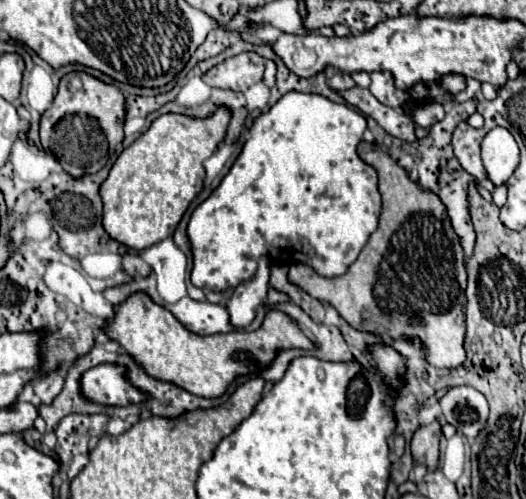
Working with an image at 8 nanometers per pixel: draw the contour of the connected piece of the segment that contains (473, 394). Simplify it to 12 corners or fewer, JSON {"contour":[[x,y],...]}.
{"contour":[[452,387],[444,419],[468,439],[488,423],[490,407],[474,387]]}

